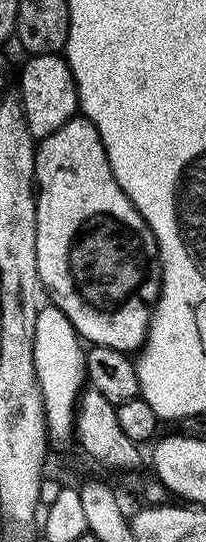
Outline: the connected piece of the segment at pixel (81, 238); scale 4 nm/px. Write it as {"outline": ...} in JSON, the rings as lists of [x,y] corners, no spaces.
{"outline":[[[70,122],[64,124],[55,134],[44,137],[37,144],[37,157],[35,158],[35,191],[37,193],[37,237],[35,238],[35,254],[39,266],[39,278],[41,279],[44,291],[49,291],[52,303],[71,322],[71,326],[77,331],[82,341],[90,345],[111,346],[120,352],[136,353],[144,345],[145,338],[149,334],[149,318],[151,309],[157,302],[157,296],[161,292],[161,258],[157,255],[157,243],[155,234],[147,226],[147,222],[135,210],[131,198],[123,194],[119,182],[115,182],[115,174],[111,170],[111,162],[105,153],[105,147],[101,141],[99,130],[88,122]]]}

